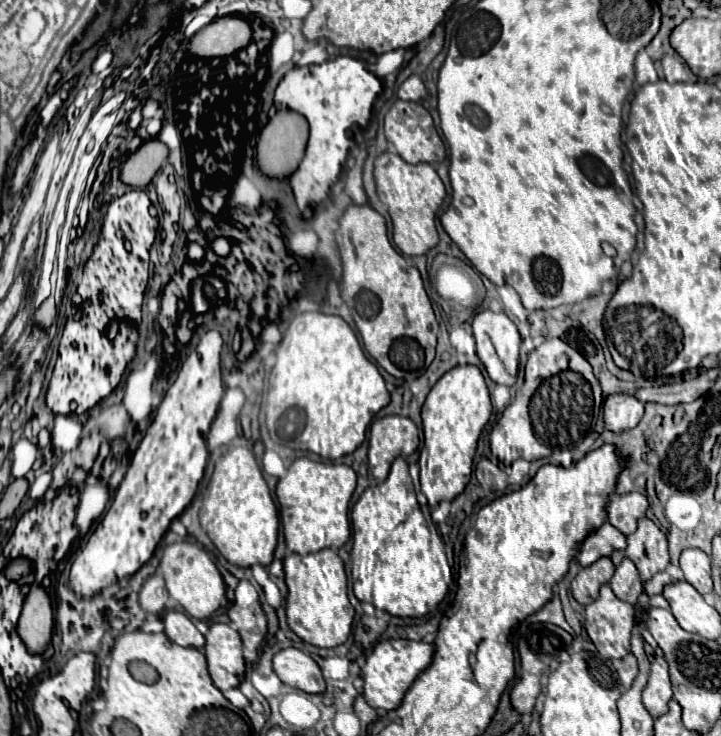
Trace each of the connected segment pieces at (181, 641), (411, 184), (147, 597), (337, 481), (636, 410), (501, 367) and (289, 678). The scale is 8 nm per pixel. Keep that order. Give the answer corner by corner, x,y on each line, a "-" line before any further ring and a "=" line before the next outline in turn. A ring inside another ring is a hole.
169,610
163,618
163,624
165,624
165,634
175,644
191,646
191,648
203,648
205,646
203,634
195,628
193,620
187,614
177,612
177,610
=
383,152
375,160
377,194
387,204
393,220
393,242
405,256
419,256
437,246
436,216
445,200
445,186
431,164
407,164
393,152
=
153,574
151,578
147,578
147,582
143,584
141,592
139,592
139,604
143,610
159,614
165,610
169,600
167,588
165,588
165,580
161,574
=
297,458
277,484
283,534
287,546
297,554
313,554
323,548
339,550
351,536
349,500
357,486
357,474
347,464
=
609,394
603,402
605,428
611,432
623,432
635,428
643,418
643,402
639,402
633,394
=
491,310
479,312
473,318
473,336
477,340
477,356
485,364
489,378
497,384
513,386
517,380
517,368
519,368
521,336
517,332
517,326
509,320
509,316
503,312
491,312
=
285,648
275,654
273,670
283,684
307,694
325,692
325,680
317,662
297,648

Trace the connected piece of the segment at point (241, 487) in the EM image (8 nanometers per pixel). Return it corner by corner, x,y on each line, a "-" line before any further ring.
229,448
217,462
209,488
199,510
201,526
227,558
227,562
249,568
255,564
269,566
279,536
279,512
271,498
269,486
249,448

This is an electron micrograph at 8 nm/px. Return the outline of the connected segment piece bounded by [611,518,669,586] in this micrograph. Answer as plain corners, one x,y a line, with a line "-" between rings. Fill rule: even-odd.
641,518
637,530
627,536
627,548
611,554
613,562
621,562
623,558
629,558
635,564
645,586
653,574
663,572
669,566
665,532
653,520

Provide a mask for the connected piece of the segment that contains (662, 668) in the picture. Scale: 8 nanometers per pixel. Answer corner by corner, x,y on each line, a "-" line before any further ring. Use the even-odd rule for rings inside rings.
657,656
651,662
651,674
649,674
649,684
643,692
643,702
645,708
649,710
649,714
653,718
659,718
661,714
665,714
667,702
671,700
673,692
671,692
671,680
669,680
669,672
667,672
667,662
665,658

